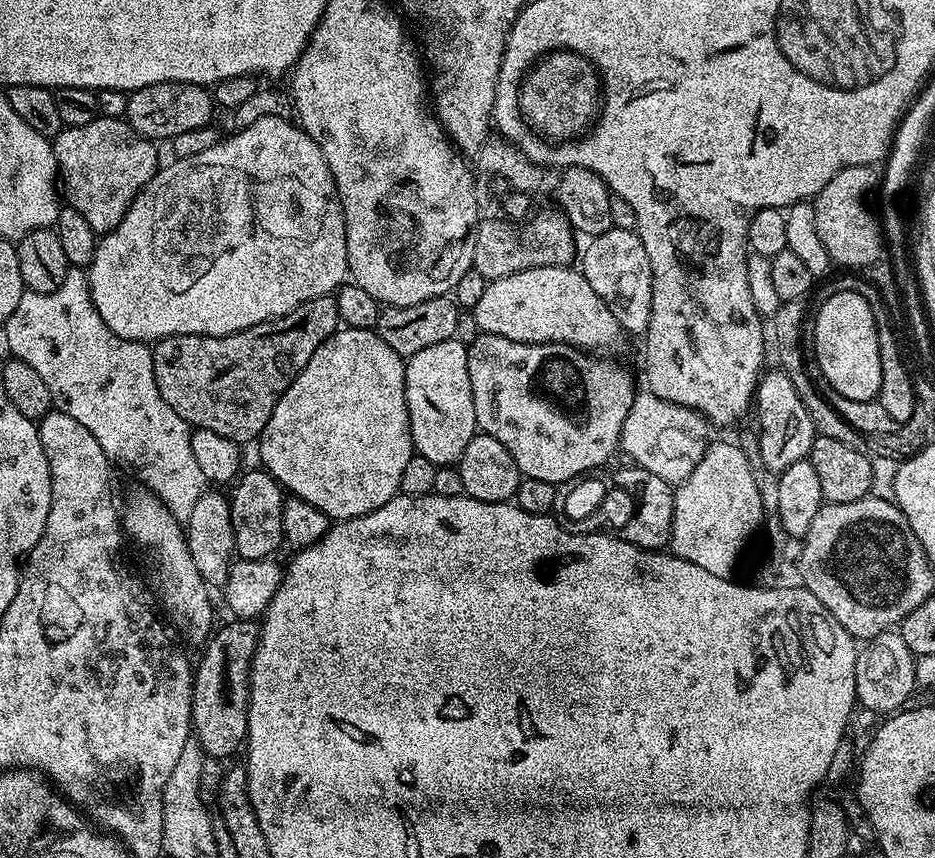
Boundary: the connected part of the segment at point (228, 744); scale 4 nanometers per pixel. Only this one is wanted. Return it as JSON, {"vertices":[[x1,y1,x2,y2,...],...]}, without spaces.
{"vertices":[[229,619,229,624,224,624,215,629,212,635,208,637,206,643,203,645,204,657,200,660,200,665,197,663,194,668,194,675,192,678,192,730,194,739,200,744,200,749,205,754,205,757,216,757,217,760,227,761,227,756,232,755,240,746,247,741,248,738,248,675,252,669,252,659,254,658,254,650,256,644,260,640,260,624,255,619]]}

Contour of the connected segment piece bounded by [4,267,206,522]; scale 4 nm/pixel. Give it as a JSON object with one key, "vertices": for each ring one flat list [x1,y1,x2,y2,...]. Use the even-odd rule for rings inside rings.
{"vertices":[[69,267,66,278,62,278,62,286,50,294,25,290,4,328,10,340,12,356,26,362,26,366,30,366,30,370,36,371,38,378,46,382,53,409,82,422,82,426,98,438,98,446,102,446,109,461,116,463,117,460,125,464,148,487,145,489,162,501,175,520,187,522,198,498,202,498,206,490,202,469,198,467,194,449,190,446,193,429,178,418,170,406,166,406,166,398,162,398,154,382,151,347,147,343,114,334,114,330,102,322,102,314,98,314,88,289,85,269]]}

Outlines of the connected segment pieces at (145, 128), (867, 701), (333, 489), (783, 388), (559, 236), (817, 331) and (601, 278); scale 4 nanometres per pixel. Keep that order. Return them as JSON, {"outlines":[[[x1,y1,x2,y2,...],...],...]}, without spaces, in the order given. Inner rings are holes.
{"outlines":[[[155,84,146,86,131,93,128,98,128,125,140,136,147,136,153,142,171,141,178,134,186,134,186,130,207,128,213,123,212,108,214,109,214,96,207,87,198,84]],[[899,631,880,632,874,639,865,641,855,658,855,692,857,703,870,712,888,716,898,712,903,704,915,693,915,656,913,656]],[[344,326,337,330,330,339,322,342,322,346,318,346,318,350,314,350,314,358,310,358,310,362,306,362,304,369,292,379,290,386,282,394,282,398,278,398,274,406,274,414,270,414,270,422,266,422,266,426,260,431,258,445,260,444,260,460,264,463,261,464,263,471,273,476,285,493,302,498,302,502,310,502,310,506,322,510,322,514,326,514,332,522,358,518,362,514,370,514,386,506,386,502,390,502,393,496,399,493,406,462,410,462,410,458,414,455,404,389,405,363,405,357,390,350,390,346,386,346,386,342,382,342,380,335,371,328]],[[782,370,765,371,756,386,754,412,760,415,760,460,773,474,794,466,794,462,805,459,812,451,812,441,816,439,816,428,810,414,794,390,794,382]],[[555,207,552,208,546,209,545,212,537,211,523,227,510,226,509,221,504,218,499,218,500,220,481,219,474,229,474,258,472,259,474,271,490,281,506,278,510,274,518,274,522,270,530,270,538,266,562,268,571,265,572,259,575,256,577,259,578,256,577,237,564,213]],[[847,290,828,296,816,312,816,324,811,325,816,343,815,358,826,382,854,402,866,402,879,397,882,386,882,358,878,346,878,330,870,302,862,294]],[[613,227,606,230,606,234,591,237,587,244,588,249,582,252,582,271,586,282,590,282,594,294,598,294,598,298,610,306,610,312,618,319,625,333,643,335,652,313,652,271,642,238,634,230]]]}

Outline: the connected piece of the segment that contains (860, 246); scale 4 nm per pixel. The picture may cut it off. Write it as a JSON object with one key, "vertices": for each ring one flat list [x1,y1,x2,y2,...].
{"vertices":[[871,164,850,166,834,174,814,198,814,226,818,226,818,238,822,238,822,246,826,246,826,254,830,254,833,265,868,268,880,256,882,228,877,213,872,213,868,205,868,195,881,183,881,173,876,171]]}

